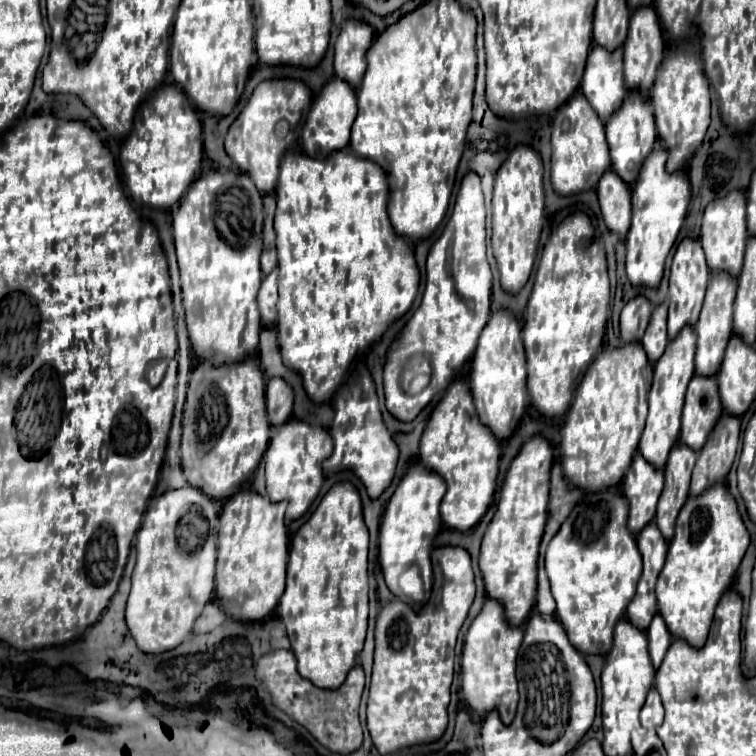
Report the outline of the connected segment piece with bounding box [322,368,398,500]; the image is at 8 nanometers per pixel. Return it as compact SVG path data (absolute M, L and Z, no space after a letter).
M358 368L356 374L348 378L346 384L336 392L334 412L336 414L330 428L330 436L334 440L334 452L328 460L324 460L322 470L324 474L352 470L366 486L370 500L378 500L394 480L398 464L398 446L394 444L390 432L382 422L374 382L366 368Z

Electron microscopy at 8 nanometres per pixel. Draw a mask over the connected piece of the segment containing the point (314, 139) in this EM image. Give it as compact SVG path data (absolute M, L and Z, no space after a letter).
M334 78L332 82L328 82L322 92L316 96L308 120L304 124L302 130L302 148L310 158L316 160L326 160L326 156L330 156L330 152L338 152L344 150L350 142L350 128L354 124L354 116L356 116L358 108L356 108L356 92L350 84L346 84L344 80Z

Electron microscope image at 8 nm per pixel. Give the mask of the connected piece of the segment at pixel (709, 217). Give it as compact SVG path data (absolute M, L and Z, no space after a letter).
M738 190L730 192L726 198L714 200L704 210L702 220L702 234L700 244L706 254L706 262L710 272L728 272L732 278L738 278L742 272L742 260L744 260L744 248L748 240L748 228L746 228L746 196Z

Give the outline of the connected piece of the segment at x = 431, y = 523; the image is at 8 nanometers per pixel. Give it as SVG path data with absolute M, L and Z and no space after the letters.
M416 464L400 480L394 496L390 498L386 506L379 529L379 564L390 592L398 596L400 600L404 600L404 596L398 588L398 576L410 564L410 560L420 566L424 592L426 596L430 594L430 588L432 588L430 552L434 548L434 538L440 532L440 502L444 494L446 494L444 480L438 474L426 470L422 464Z

